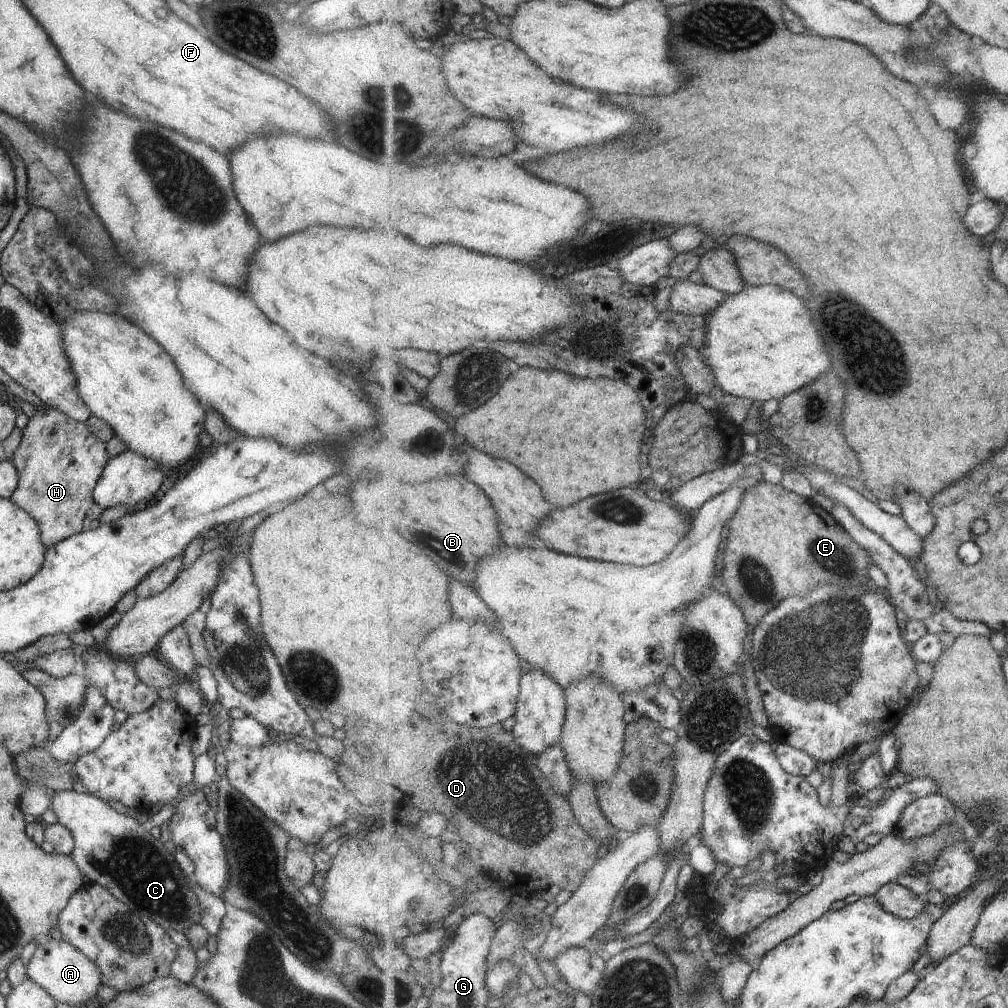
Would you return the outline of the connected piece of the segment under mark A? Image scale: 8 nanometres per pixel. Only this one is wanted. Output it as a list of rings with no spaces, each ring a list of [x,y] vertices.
[[[49,937],[37,943],[25,968],[27,979],[41,986],[56,1002],[67,1003],[71,1007],[95,999],[99,987],[103,986],[100,981],[100,970],[95,963],[67,942]]]

